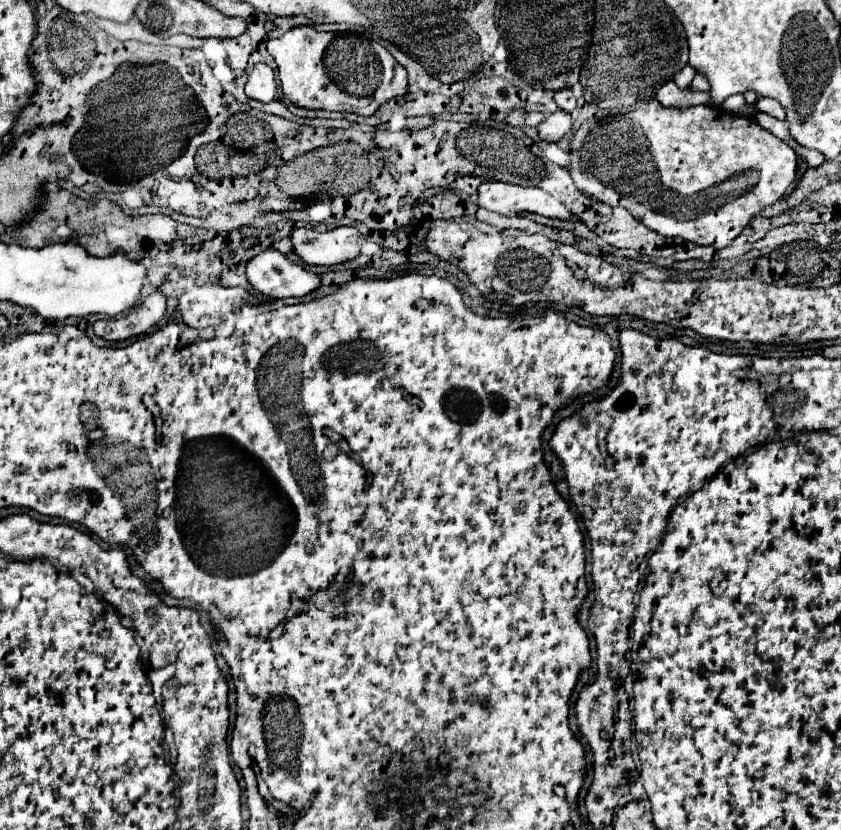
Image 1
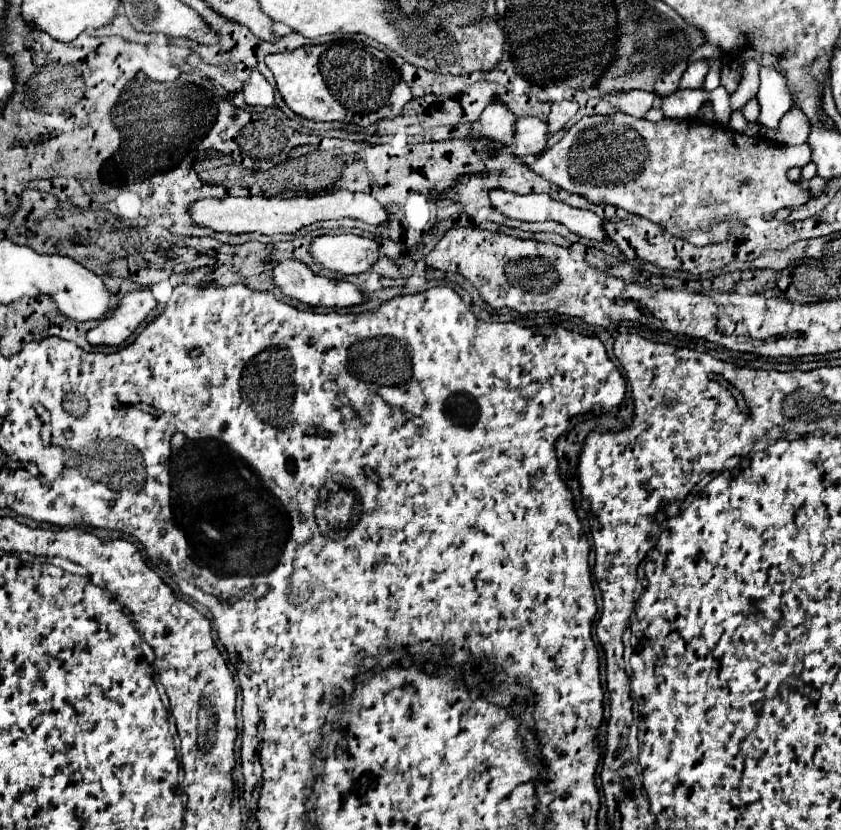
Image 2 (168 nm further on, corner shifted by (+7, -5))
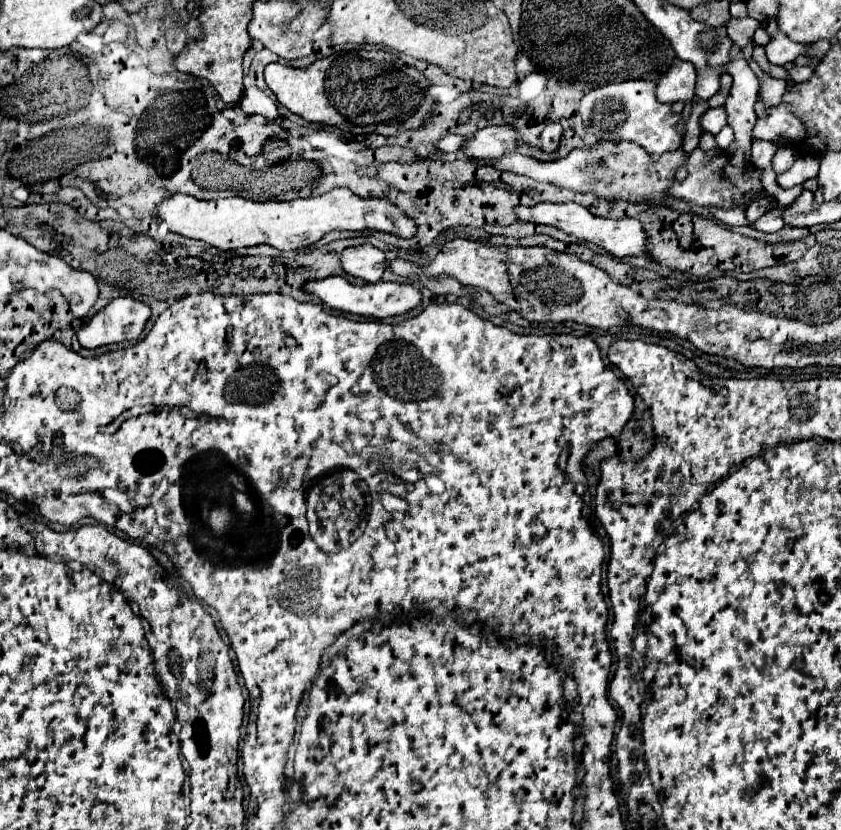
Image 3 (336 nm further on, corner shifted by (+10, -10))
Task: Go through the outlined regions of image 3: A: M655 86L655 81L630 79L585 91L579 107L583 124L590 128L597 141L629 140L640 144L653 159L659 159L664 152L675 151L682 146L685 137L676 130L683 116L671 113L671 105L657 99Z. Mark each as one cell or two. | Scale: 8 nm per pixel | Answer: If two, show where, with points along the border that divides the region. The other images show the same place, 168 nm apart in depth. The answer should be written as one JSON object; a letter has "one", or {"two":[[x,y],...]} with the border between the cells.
{"A":"one"}

